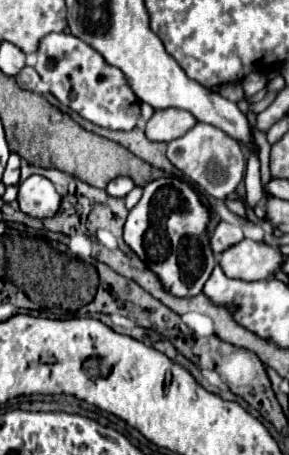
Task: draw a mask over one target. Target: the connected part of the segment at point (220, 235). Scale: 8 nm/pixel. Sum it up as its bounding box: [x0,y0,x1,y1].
[210,221,244,253]

